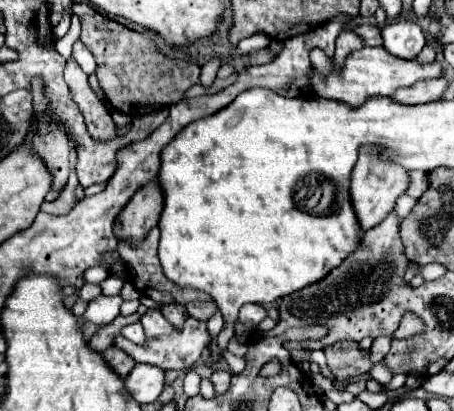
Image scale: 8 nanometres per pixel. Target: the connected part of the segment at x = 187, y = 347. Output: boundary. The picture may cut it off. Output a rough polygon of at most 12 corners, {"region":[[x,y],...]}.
{"region":[[159,309],[141,317],[145,343],[113,345],[163,371],[193,367],[209,347],[205,321],[175,329]]}

